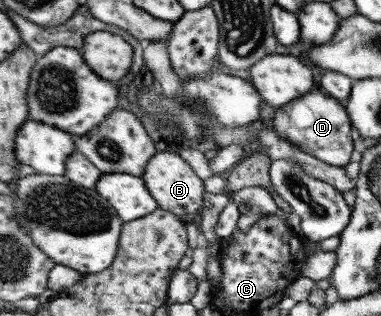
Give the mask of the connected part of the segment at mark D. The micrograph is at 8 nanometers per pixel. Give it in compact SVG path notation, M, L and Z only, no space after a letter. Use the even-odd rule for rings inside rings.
M314 88L274 108L271 128L289 143L323 163L343 167L353 158L350 121L344 107Z

